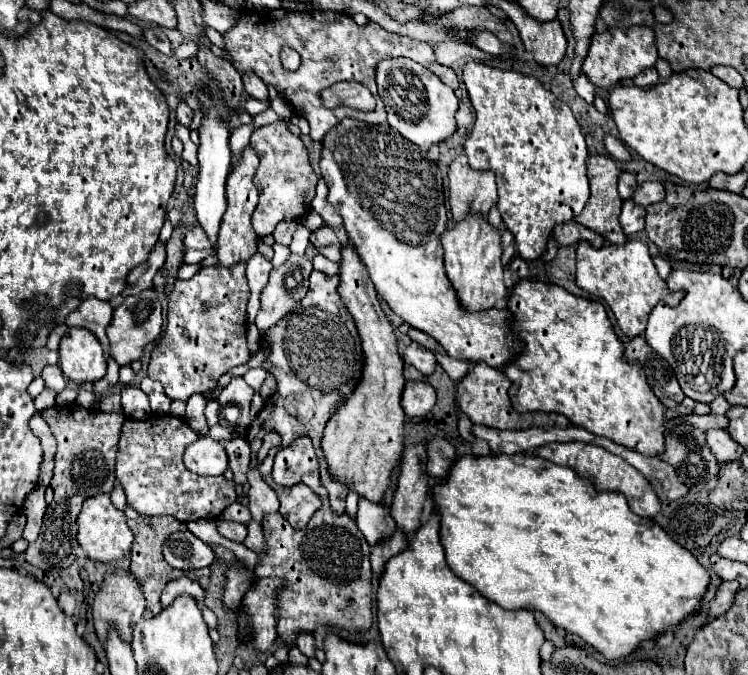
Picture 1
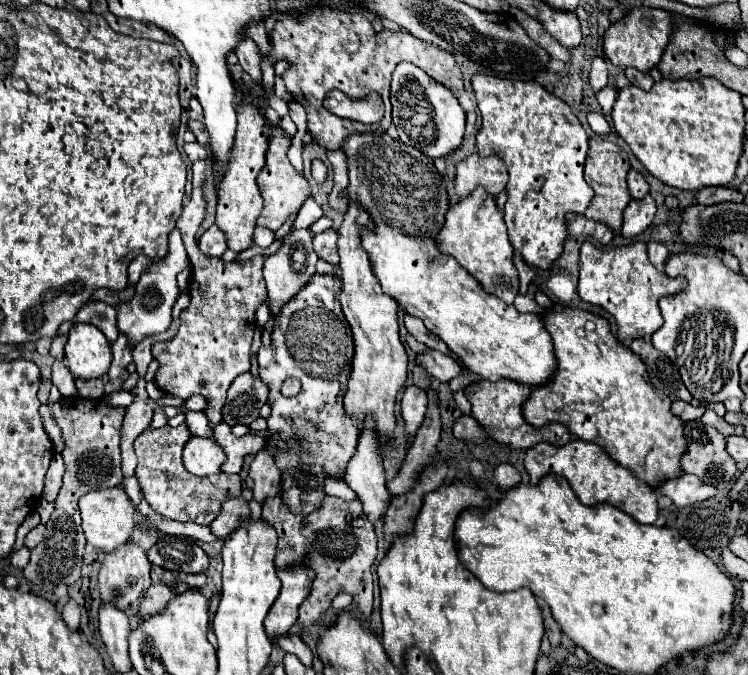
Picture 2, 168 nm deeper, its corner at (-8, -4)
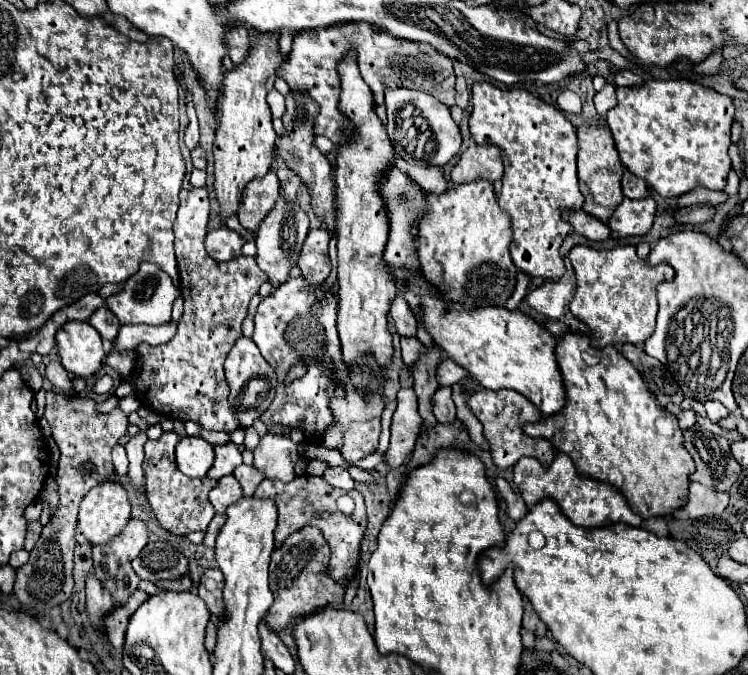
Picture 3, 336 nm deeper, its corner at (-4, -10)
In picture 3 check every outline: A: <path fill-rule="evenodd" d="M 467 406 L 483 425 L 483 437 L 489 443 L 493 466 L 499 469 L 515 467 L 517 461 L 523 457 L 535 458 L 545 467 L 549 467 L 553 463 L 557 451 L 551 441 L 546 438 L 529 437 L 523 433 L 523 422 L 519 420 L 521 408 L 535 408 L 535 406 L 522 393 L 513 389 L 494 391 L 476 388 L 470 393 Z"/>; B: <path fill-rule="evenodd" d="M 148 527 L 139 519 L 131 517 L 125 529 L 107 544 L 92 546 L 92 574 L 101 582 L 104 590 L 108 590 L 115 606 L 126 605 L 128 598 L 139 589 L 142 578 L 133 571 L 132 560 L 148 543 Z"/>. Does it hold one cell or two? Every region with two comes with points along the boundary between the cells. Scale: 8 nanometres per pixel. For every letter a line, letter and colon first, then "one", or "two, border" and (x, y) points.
A: one
B: one

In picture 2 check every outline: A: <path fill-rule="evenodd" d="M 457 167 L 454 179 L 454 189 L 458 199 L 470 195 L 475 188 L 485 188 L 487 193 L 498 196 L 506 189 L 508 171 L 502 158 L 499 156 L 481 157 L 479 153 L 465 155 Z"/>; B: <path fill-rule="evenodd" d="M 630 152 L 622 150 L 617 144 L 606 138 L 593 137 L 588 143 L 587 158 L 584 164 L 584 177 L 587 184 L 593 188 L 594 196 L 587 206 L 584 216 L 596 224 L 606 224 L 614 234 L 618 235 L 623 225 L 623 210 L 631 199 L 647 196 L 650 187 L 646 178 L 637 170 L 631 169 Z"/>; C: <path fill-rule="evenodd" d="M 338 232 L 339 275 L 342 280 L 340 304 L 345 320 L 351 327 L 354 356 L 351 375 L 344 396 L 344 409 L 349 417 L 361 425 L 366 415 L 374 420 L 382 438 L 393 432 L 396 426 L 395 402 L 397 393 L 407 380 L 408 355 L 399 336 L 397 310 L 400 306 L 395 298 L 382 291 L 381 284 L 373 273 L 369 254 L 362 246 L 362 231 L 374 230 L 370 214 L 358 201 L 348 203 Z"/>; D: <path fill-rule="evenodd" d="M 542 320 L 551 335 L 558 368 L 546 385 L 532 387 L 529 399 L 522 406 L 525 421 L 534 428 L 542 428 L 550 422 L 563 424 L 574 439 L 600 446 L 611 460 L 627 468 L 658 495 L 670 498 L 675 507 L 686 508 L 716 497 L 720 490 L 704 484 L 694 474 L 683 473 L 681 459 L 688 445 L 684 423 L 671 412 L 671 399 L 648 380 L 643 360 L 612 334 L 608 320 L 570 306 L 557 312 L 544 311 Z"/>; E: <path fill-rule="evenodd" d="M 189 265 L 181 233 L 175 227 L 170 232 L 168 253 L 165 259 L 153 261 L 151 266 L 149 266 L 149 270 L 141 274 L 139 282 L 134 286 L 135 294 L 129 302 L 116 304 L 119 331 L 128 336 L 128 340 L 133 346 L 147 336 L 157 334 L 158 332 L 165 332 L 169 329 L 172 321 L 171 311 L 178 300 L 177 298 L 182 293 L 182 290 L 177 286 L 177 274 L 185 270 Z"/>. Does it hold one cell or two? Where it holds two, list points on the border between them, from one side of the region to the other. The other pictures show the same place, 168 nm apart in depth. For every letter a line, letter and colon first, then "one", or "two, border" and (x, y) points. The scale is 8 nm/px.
A: one
B: two, border (630, 168), (627, 173), (627, 187), (632, 198)
C: one
D: two, border (683, 474), (667, 479), (655, 490)
E: one

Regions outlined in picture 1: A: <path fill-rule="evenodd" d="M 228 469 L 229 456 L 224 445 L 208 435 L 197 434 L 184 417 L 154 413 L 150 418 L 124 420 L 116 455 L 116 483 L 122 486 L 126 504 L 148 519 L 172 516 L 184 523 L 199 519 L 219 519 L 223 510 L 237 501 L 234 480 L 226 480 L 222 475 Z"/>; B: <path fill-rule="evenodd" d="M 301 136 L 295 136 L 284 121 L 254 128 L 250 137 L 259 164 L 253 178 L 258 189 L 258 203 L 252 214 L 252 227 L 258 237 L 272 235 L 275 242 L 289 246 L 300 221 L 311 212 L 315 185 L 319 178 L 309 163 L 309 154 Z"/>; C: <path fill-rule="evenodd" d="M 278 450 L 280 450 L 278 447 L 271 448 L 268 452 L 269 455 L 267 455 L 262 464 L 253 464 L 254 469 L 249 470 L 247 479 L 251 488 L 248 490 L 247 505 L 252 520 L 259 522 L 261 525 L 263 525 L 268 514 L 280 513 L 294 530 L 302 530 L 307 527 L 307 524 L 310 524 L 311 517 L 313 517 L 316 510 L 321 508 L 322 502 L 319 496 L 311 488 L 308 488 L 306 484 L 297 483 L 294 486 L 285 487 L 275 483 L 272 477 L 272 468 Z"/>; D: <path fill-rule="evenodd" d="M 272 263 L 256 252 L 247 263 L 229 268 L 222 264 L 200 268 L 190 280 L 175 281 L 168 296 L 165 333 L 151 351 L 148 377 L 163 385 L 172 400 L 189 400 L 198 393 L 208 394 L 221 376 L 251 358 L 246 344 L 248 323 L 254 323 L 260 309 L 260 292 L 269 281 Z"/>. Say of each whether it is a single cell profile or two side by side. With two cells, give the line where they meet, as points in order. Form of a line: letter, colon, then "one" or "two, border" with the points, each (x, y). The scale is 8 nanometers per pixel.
A: two, border (200, 437), (195, 439), (184, 450), (182, 456), (184, 465), (199, 475), (221, 475)
B: two, border (299, 221), (297, 219), (283, 219), (274, 228), (272, 235)
C: two, border (254, 469), (275, 493), (279, 503), (278, 512)
D: two, border (246, 263), (245, 276), (250, 291), (245, 308), (245, 317), (248, 322)

